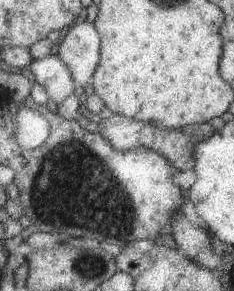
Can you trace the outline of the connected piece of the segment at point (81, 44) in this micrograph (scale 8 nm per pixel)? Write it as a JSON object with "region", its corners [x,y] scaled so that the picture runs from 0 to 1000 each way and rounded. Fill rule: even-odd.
{"region":[[[359,72],[321,86],[256,155],[252,189],[282,213],[308,244],[308,261],[329,292],[359,299],[393,285],[397,254],[415,244],[427,213],[436,134],[402,79]]]}

